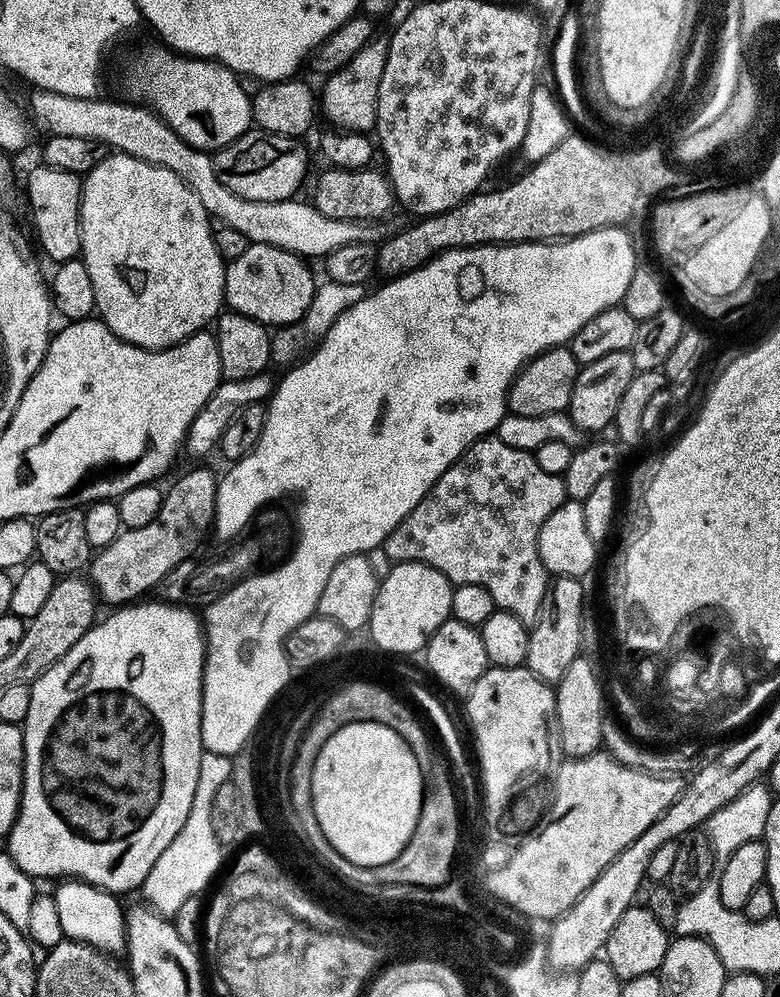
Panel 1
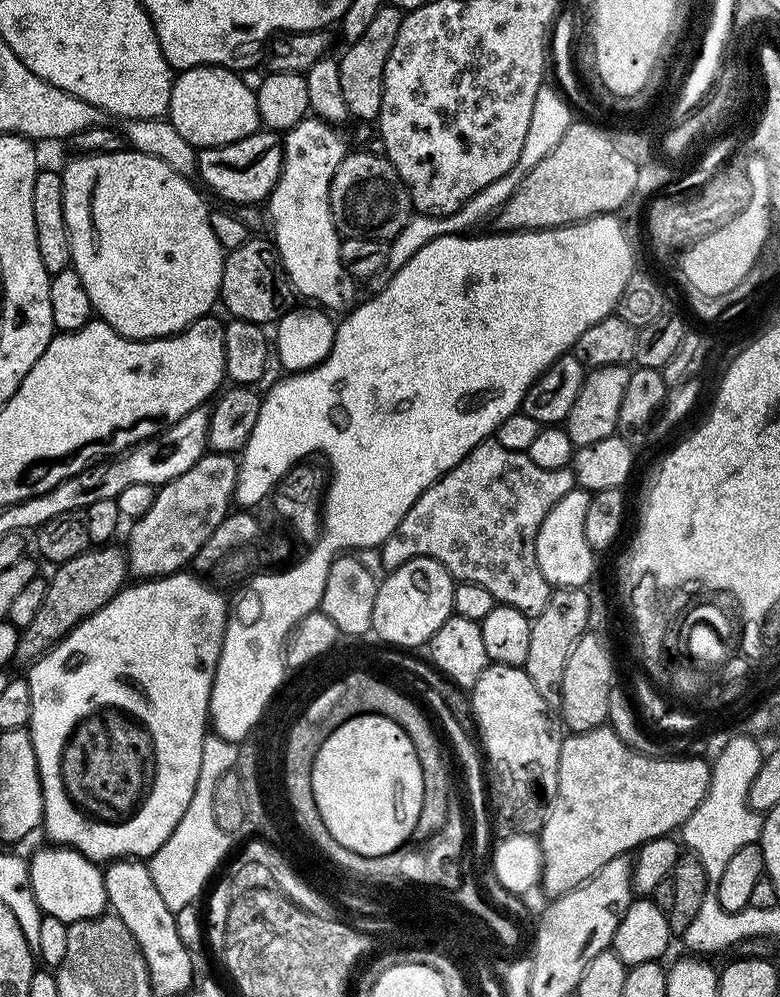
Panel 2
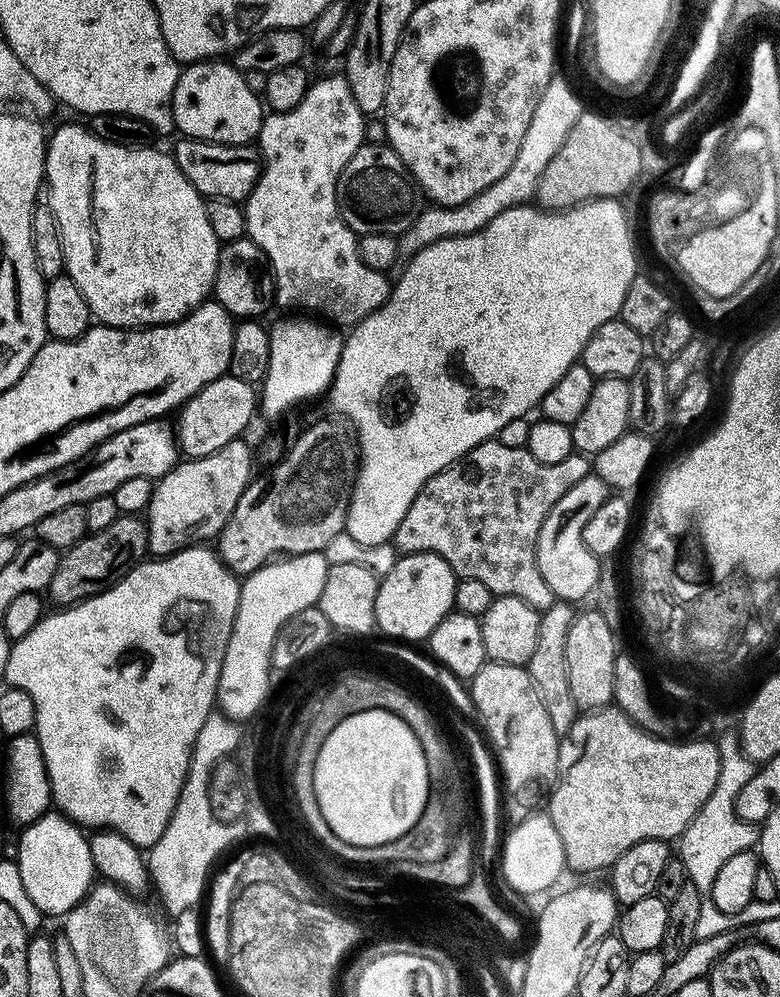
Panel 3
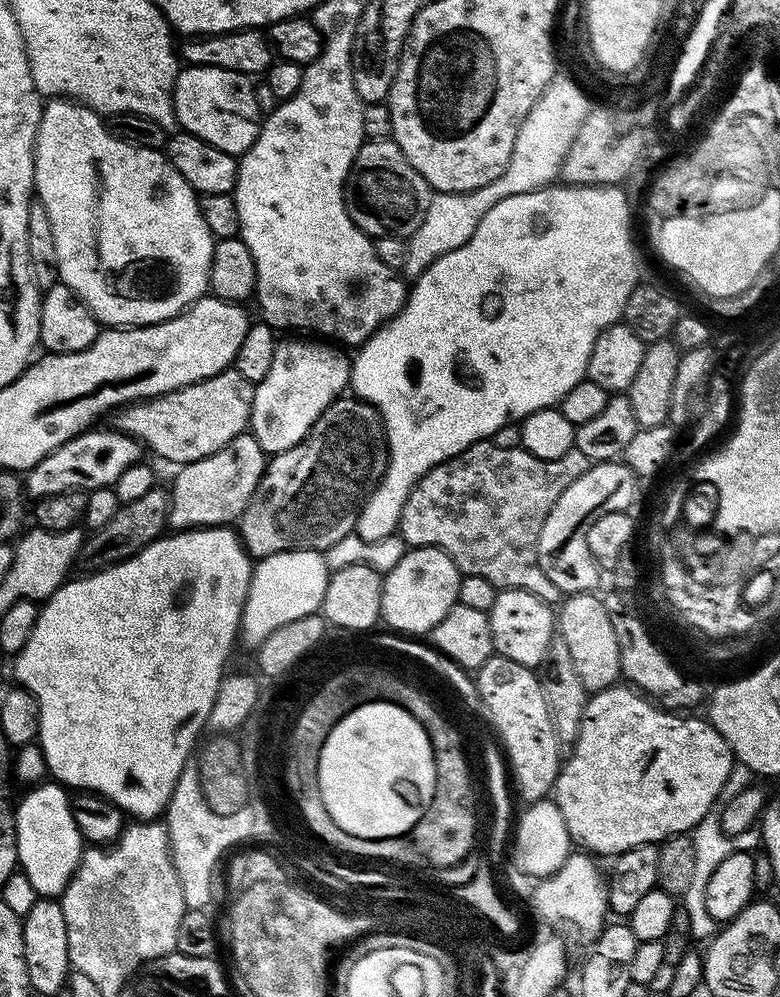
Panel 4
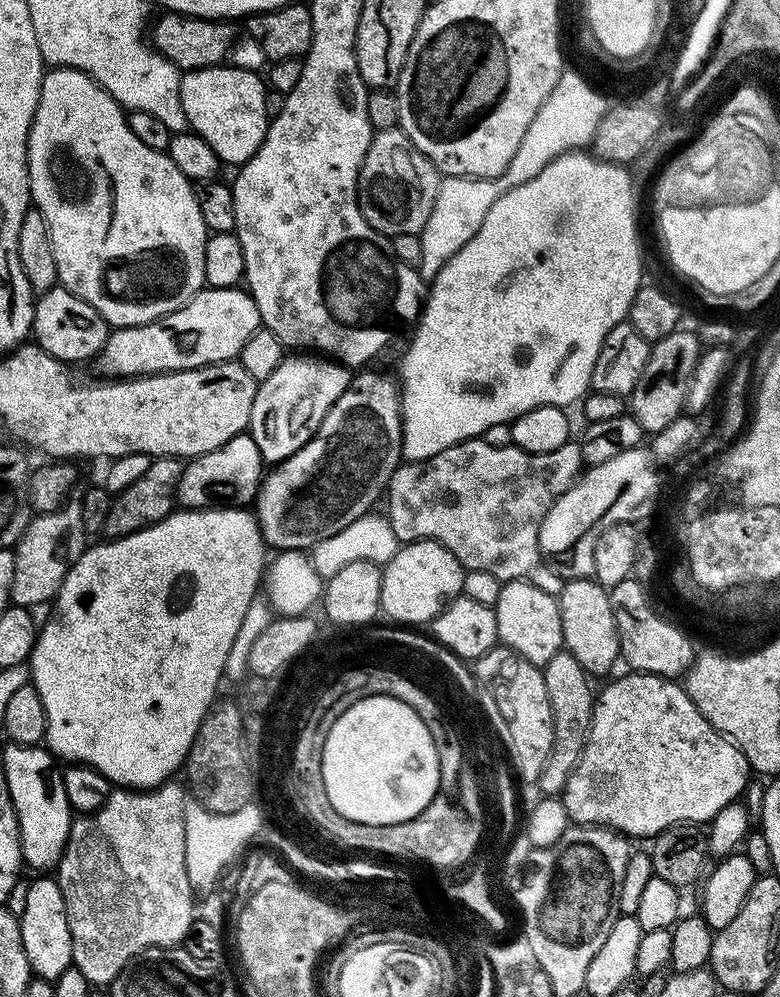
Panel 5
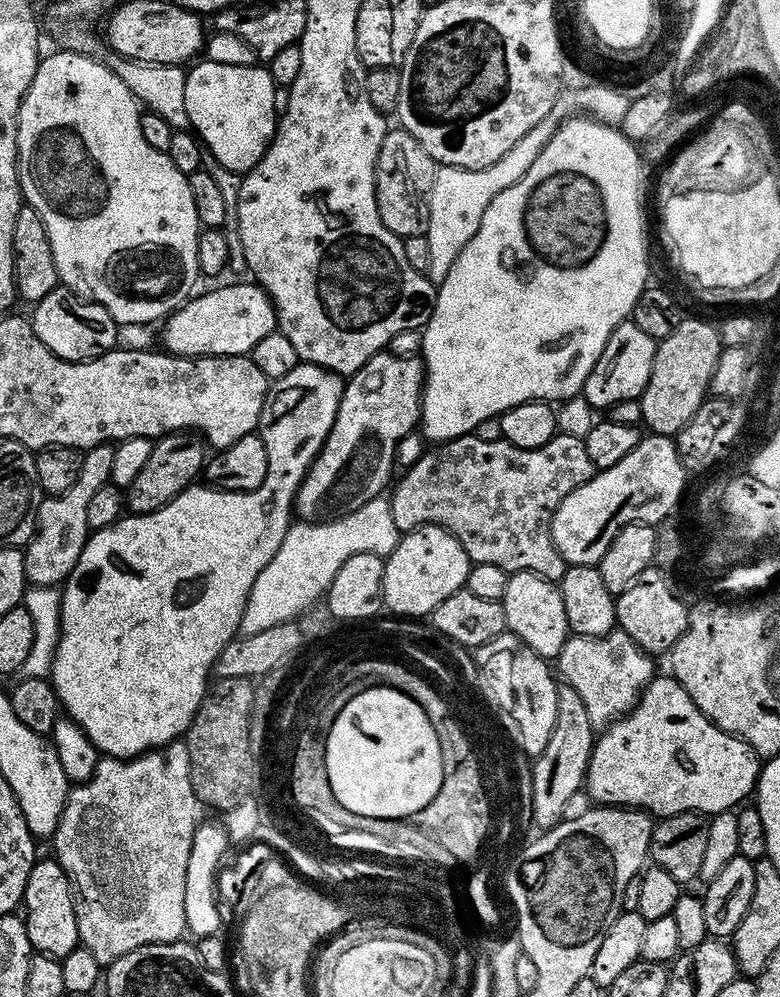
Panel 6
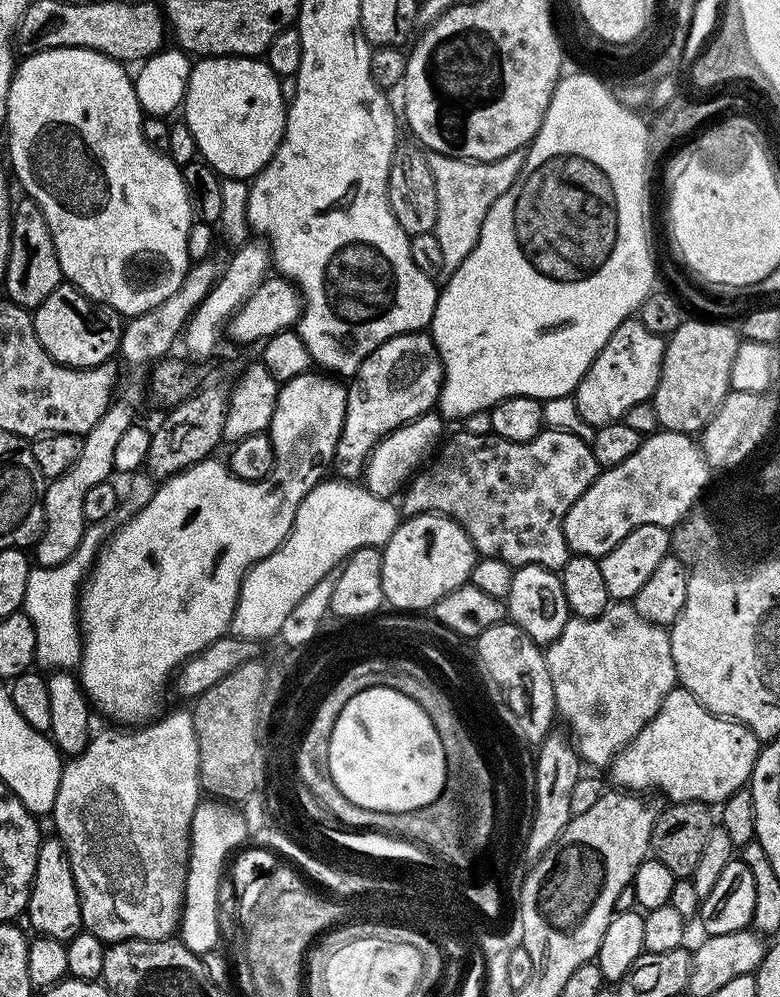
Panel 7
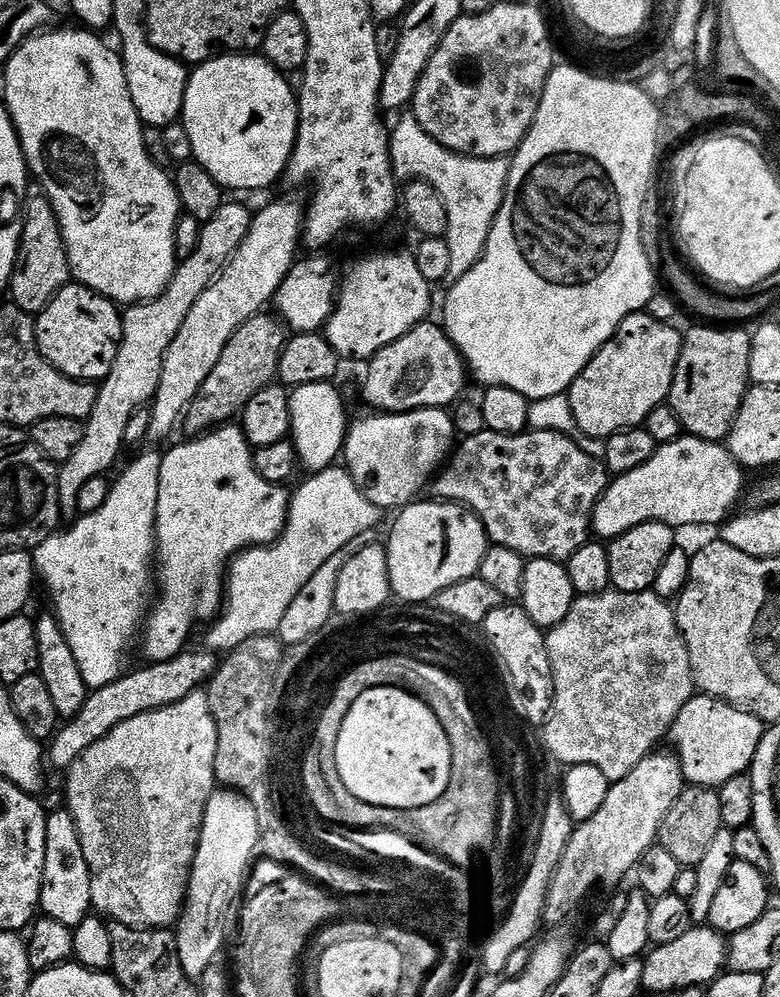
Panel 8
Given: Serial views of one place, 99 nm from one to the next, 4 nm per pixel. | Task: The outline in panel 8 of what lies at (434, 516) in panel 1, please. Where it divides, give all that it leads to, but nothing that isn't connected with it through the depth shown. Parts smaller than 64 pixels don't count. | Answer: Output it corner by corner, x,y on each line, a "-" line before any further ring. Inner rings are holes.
537,428
518,433
485,430
463,437
451,449
446,463
431,477
430,489
435,499
450,500
470,509
482,522
491,543
518,550
526,558
566,562
589,539
592,508
609,479
610,473
601,457
586,454
578,442
561,432

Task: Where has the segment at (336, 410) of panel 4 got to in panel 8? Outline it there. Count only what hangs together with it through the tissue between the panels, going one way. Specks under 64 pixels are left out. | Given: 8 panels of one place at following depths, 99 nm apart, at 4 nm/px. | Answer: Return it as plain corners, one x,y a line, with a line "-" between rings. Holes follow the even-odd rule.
421,322
382,346
367,361
364,372
364,400
372,410
382,412
409,412
415,408
444,408
451,405
461,395
466,380
466,365
463,356
454,346
454,342
439,323

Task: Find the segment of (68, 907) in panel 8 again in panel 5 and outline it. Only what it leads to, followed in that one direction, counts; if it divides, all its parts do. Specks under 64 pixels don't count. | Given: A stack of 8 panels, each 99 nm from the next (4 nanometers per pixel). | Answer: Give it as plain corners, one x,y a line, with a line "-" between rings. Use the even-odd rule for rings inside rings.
44,874
41,880
31,881
26,890
26,910
18,917
22,934
22,950
26,950
29,969
39,979
56,981
62,970
73,967
70,922
66,914
66,898
59,879

